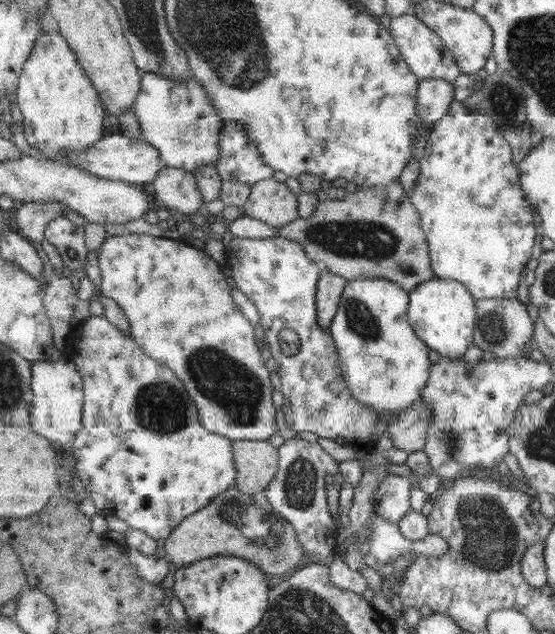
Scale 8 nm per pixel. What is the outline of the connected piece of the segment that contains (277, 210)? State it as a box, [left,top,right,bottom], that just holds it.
[243,178,300,228]

